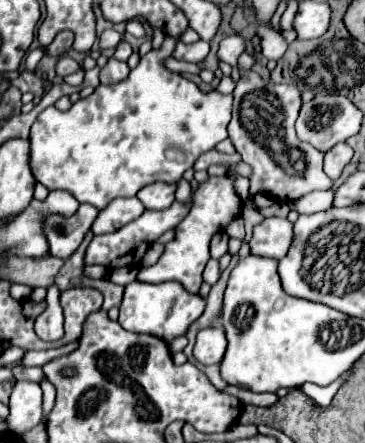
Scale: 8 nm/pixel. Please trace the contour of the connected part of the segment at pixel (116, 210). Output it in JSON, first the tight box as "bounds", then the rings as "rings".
{"bounds":[92,198,144,234],"rings":[[[116,198],[104,210],[100,210],[98,218],[92,224],[92,232],[94,234],[116,232],[128,222],[142,216],[142,212],[144,206],[138,202],[138,198]]]}

